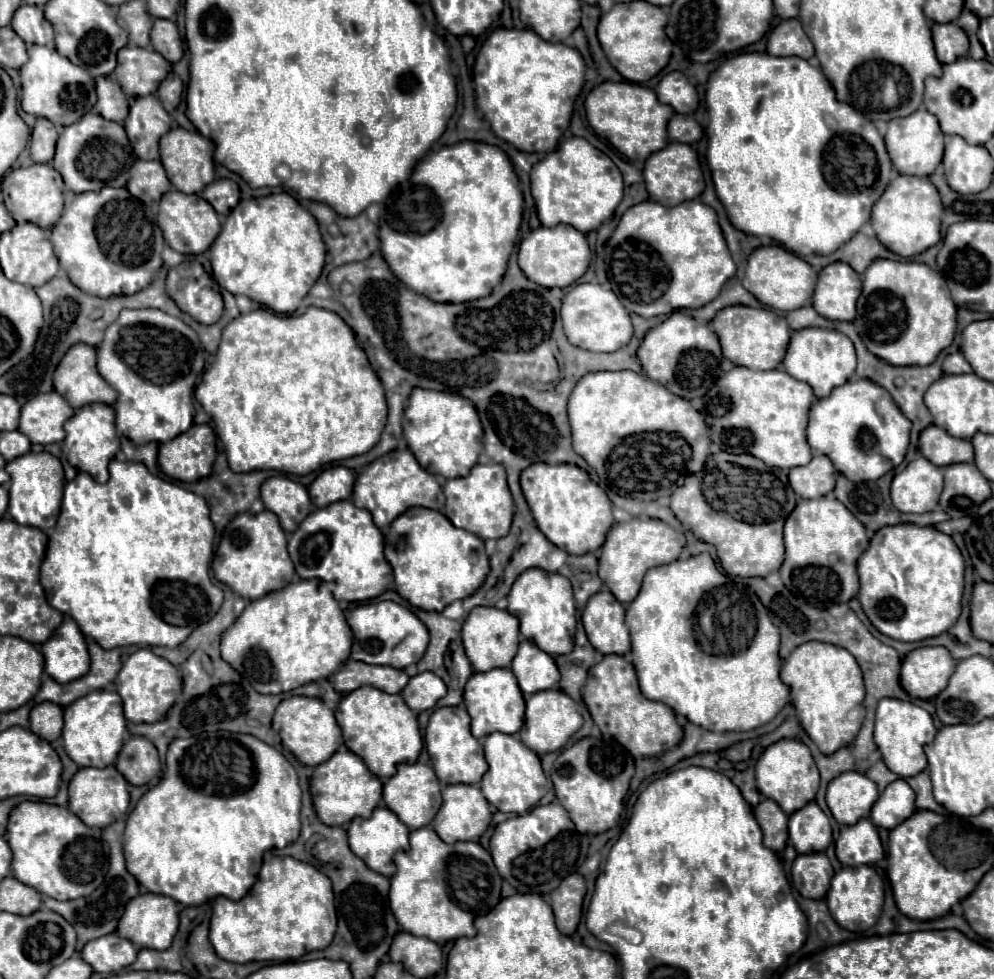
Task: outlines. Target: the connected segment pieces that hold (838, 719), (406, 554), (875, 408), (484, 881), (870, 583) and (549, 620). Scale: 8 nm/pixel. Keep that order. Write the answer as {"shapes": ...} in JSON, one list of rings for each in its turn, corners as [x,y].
{"shapes":[[[[806,642],[806,644],[798,646],[798,650],[794,650],[794,654],[790,654],[788,660],[784,660],[780,678],[782,678],[782,682],[786,682],[790,686],[792,704],[796,708],[802,728],[812,738],[812,742],[818,744],[822,754],[832,754],[856,738],[860,724],[864,720],[864,714],[866,714],[862,708],[864,682],[862,682],[860,666],[848,650],[834,646],[834,644],[826,644],[826,642]]],[[[410,508],[384,534],[384,554],[394,572],[396,592],[420,610],[442,612],[448,604],[472,596],[490,572],[484,540],[456,528],[444,514],[430,508]]],[[[858,378],[834,388],[828,398],[820,398],[812,404],[808,414],[808,444],[814,452],[826,454],[834,462],[834,468],[848,480],[868,482],[882,478],[904,460],[910,442],[910,426],[912,422],[898,410],[892,396],[882,386],[876,386],[866,378]]],[[[432,828],[410,832],[410,848],[394,854],[396,874],[390,878],[390,906],[404,932],[444,944],[460,936],[474,936],[474,918],[500,902],[502,878],[478,842],[446,844]]],[[[898,524],[878,530],[872,536],[870,546],[858,560],[858,576],[858,600],[862,604],[862,610],[884,636],[890,636],[894,640],[918,642],[938,636],[946,632],[960,616],[960,600],[964,592],[964,558],[954,540],[948,534],[934,530],[932,526]]],[[[530,568],[522,572],[510,588],[508,612],[520,620],[520,632],[526,640],[532,640],[540,650],[548,654],[568,654],[574,648],[576,632],[576,608],[572,596],[572,584],[558,572],[546,572],[542,568]]]]}

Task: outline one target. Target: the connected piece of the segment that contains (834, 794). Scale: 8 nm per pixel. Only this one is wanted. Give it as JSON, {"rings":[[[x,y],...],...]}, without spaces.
{"rings":[[[846,772],[830,782],[826,792],[828,808],[838,824],[854,824],[862,816],[870,816],[872,804],[878,800],[876,784],[860,774],[860,772]]]}

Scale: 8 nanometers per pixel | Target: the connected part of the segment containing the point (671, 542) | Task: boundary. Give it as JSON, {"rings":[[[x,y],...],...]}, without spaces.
{"rings":[[[632,518],[628,522],[614,524],[606,536],[602,546],[602,554],[598,558],[598,576],[608,586],[608,590],[618,598],[618,602],[628,604],[638,596],[642,586],[642,578],[648,568],[670,564],[678,560],[686,540],[684,534],[654,518]]]}

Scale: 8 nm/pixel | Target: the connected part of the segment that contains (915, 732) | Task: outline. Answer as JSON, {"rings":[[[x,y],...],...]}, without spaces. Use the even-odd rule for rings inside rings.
{"rings":[[[882,698],[878,702],[874,742],[876,742],[876,746],[882,754],[882,760],[888,766],[888,770],[898,774],[900,778],[916,776],[918,772],[922,772],[926,768],[928,762],[926,762],[926,756],[924,756],[922,744],[932,742],[934,736],[936,736],[934,720],[924,708],[920,708],[912,702],[896,700],[896,698]]]}

